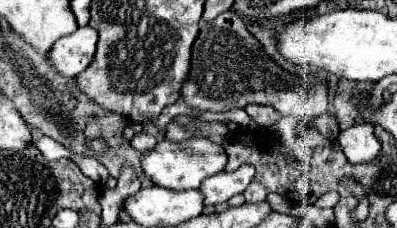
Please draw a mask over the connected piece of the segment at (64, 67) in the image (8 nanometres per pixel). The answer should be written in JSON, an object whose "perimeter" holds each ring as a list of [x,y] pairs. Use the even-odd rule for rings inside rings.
{"perimeter":[[[78,27],[74,33],[56,41],[50,51],[50,65],[54,65],[62,75],[76,77],[94,59],[98,43],[98,31],[88,27]]]}

